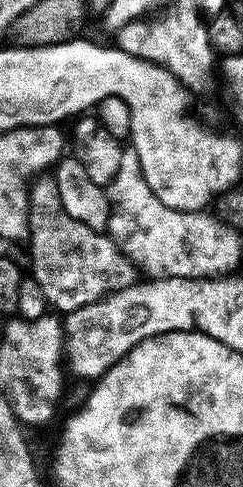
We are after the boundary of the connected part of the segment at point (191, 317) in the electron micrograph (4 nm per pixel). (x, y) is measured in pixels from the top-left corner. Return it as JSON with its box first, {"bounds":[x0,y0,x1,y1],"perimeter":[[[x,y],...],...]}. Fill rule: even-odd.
{"bounds":[64,277,214,380],"perimeter":[[[151,277],[69,311],[64,321],[64,362],[69,373],[71,370],[82,378],[97,380],[136,344],[153,334],[170,330],[209,331],[210,322],[202,317],[206,314],[206,298],[214,294],[210,286],[213,285],[205,278]],[[198,318],[202,319],[198,322]]]}

